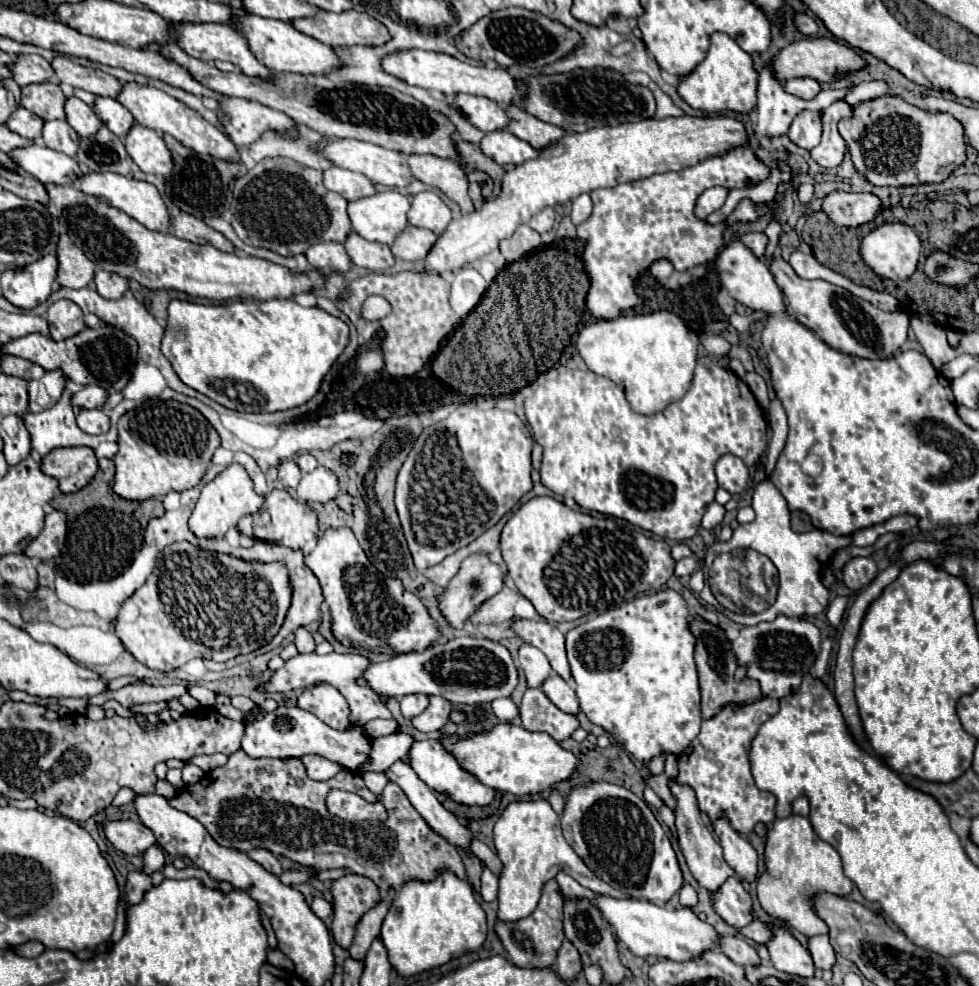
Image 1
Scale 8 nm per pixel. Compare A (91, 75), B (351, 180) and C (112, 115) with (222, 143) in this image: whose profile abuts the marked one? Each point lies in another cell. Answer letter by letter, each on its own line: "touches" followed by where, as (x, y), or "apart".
A: touches (121, 90)
B: apart
C: touches (125, 109)

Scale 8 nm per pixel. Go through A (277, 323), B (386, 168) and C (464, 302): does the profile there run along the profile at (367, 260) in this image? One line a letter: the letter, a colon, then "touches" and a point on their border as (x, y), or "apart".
A: apart
B: apart
C: apart

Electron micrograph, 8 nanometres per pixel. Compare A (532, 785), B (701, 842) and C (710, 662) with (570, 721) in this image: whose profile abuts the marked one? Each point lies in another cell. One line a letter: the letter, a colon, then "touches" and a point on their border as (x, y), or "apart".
A: touches (542, 732)
B: apart
C: apart

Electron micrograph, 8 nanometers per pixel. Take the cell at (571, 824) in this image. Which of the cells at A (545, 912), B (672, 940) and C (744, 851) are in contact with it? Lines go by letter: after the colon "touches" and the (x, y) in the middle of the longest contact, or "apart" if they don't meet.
A: apart
B: touches (649, 901)
C: apart

